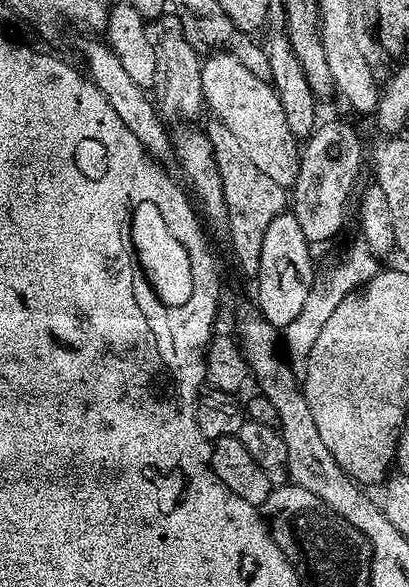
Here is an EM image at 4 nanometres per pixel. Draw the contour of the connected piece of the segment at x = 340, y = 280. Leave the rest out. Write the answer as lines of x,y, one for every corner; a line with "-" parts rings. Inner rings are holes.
362,243
352,246
346,257
346,261
340,261
332,264
326,271
323,279
321,276
318,293
311,295
304,301
304,309
301,310
299,317
296,317
292,324
284,328
283,342
287,359
291,362
291,367
296,373
305,370
305,361
312,351
312,346
320,337
320,332
324,329
325,322
332,317
333,310
340,305
340,301
351,292
358,290
363,284
367,283
380,270
380,264
377,256
371,252

